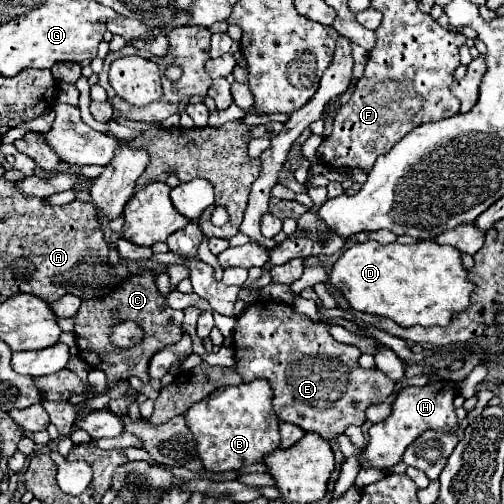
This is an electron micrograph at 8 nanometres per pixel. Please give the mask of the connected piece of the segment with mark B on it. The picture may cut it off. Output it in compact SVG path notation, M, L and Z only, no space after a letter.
M262 379L216 389L210 397L192 405L184 417L206 471L236 471L246 465L260 463L264 455L280 447L278 419L272 411L272 389Z

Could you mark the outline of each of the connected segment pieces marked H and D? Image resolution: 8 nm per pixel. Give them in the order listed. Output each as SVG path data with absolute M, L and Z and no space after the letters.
M428 383L424 387L404 387L392 405L392 413L388 419L374 423L368 429L368 443L358 453L362 467L376 467L376 469L390 469L402 461L406 447L426 429L436 431L452 431L458 425L458 417L454 413L454 389L446 383Z
M418 241L414 245L358 243L346 249L334 263L330 283L342 289L352 309L388 317L402 327L446 327L454 313L470 305L470 295L476 289L468 279L468 269L462 265L460 251L452 245L438 245L436 241Z

